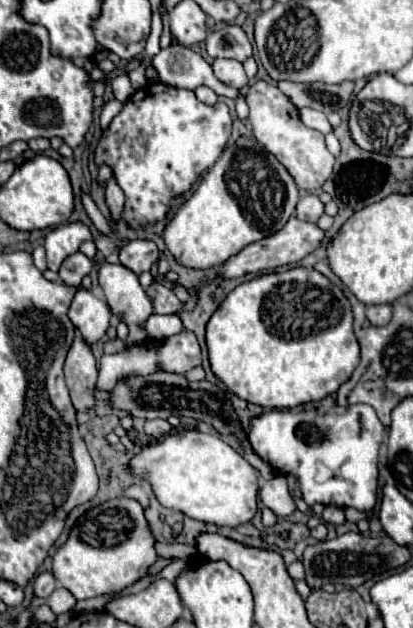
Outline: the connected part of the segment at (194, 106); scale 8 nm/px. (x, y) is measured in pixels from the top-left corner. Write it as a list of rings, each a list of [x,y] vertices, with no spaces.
[[[157,81],[149,83],[143,89],[137,89],[125,101],[121,113],[101,133],[99,143],[95,147],[95,165],[111,167],[117,185],[125,193],[123,219],[131,229],[139,229],[145,225],[155,225],[167,217],[171,201],[187,193],[199,179],[199,175],[205,173],[221,157],[229,135],[231,135],[231,115],[225,103],[219,101],[209,107],[201,103],[193,91],[169,87]]]

